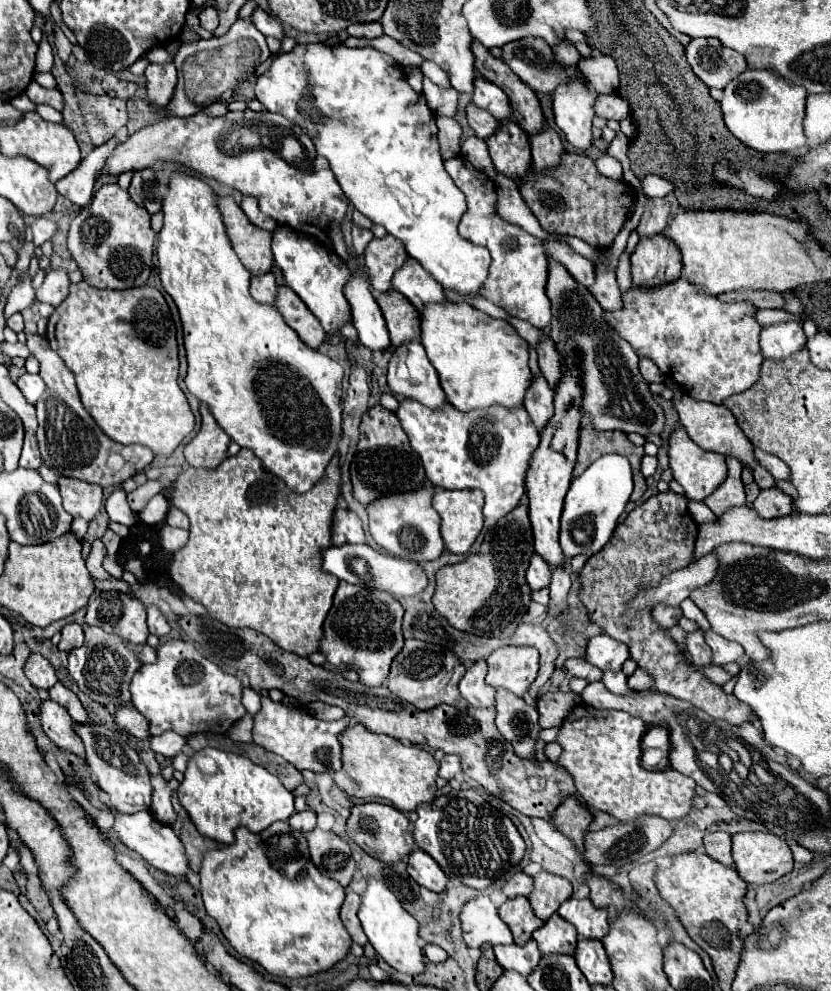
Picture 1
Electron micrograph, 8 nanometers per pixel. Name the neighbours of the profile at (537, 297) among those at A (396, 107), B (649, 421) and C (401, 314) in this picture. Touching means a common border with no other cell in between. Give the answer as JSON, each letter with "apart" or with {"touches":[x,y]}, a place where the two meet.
{"A":{"touches":[459,222]},"B":{"touches":[547,294]},"C":"apart"}

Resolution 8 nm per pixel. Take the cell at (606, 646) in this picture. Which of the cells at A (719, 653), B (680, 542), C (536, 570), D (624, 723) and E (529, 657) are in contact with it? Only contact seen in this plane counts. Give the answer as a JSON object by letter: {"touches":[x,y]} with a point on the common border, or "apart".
{"A":"apart","B":{"touches":[619,641]},"C":"apart","D":"apart","E":"apart"}

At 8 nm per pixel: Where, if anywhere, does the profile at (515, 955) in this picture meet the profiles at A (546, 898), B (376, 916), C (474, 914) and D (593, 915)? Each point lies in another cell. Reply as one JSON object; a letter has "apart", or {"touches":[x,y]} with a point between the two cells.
{"A":"apart","B":"apart","C":{"touches":[502,945]},"D":"apart"}

